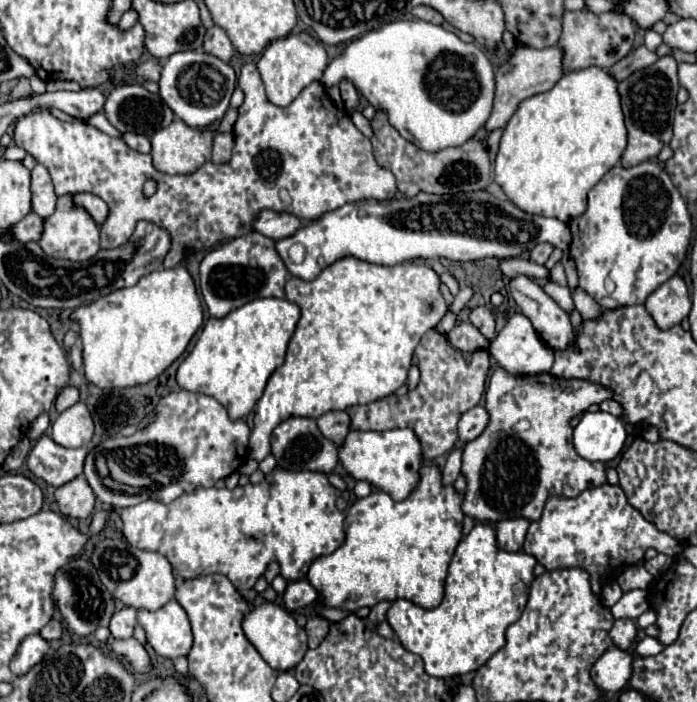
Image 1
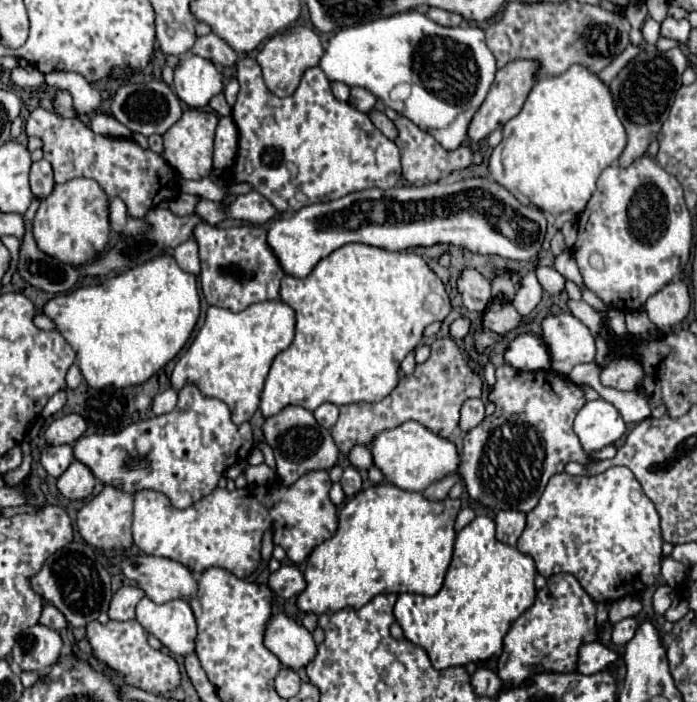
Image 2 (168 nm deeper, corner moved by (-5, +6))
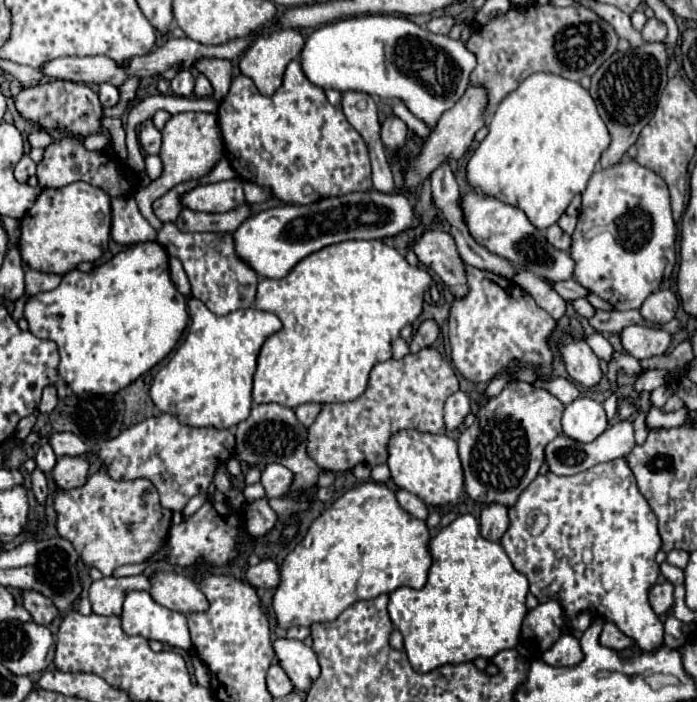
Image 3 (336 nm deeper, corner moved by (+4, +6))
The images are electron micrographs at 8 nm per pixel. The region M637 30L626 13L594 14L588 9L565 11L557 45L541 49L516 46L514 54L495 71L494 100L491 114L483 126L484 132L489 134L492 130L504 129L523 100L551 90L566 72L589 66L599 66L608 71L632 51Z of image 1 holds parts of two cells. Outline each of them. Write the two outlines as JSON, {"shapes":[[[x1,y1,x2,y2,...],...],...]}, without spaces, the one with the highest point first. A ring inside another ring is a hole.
{"shapes":[[[588,9,565,11,562,18,562,32,557,42,557,47,562,50,562,69,566,73,589,66,599,66,608,71,632,51,637,30,635,23,626,13,618,14,610,11,594,14]],[[557,45,541,49,516,46,514,54,495,71,494,100,491,114,483,126,484,132,489,134,492,130,504,129,523,100,551,90,564,73,562,50]]]}

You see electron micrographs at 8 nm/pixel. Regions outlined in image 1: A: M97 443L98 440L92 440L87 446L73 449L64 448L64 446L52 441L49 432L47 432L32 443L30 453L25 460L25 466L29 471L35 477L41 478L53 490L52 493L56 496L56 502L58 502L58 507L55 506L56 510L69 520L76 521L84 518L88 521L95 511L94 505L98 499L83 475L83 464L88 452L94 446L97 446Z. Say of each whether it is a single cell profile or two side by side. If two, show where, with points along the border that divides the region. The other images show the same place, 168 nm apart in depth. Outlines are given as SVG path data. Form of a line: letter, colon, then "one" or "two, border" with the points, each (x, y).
A: two, border (82, 474), (70, 481), (66, 481), (53, 490)

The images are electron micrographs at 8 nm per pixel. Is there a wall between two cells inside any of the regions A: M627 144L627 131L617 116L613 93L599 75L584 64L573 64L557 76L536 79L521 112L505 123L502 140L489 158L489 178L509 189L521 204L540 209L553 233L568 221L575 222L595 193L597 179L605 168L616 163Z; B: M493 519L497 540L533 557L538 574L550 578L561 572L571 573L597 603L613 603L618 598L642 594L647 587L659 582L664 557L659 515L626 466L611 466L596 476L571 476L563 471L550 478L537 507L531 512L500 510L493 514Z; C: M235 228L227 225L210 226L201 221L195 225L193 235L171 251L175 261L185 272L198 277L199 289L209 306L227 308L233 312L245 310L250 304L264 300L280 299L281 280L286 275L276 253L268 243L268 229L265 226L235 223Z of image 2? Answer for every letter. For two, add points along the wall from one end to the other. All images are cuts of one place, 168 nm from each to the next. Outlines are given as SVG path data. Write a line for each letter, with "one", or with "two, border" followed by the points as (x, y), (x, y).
A: one
B: two, border (526, 513), (525, 525), (516, 545)
C: two, border (192, 237), (198, 246), (198, 276)

